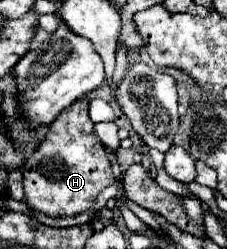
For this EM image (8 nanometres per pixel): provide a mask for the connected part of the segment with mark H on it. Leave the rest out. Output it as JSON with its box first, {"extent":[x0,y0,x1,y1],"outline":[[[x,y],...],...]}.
{"extent":[24,99,114,217],"outline":[[[80,99],[64,109],[50,125],[42,145],[28,157],[24,169],[26,203],[48,217],[74,217],[94,207],[100,191],[114,183],[110,161],[94,135],[94,123],[88,119],[88,101]]]}

